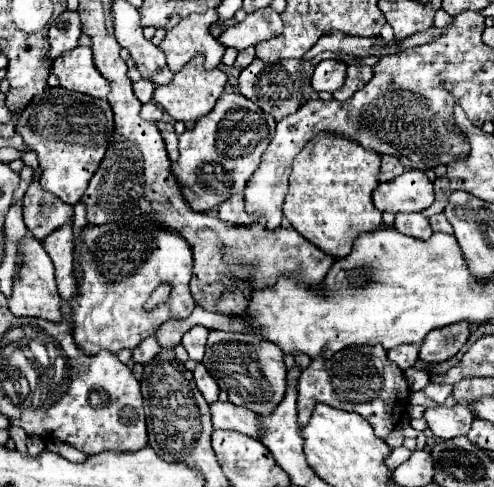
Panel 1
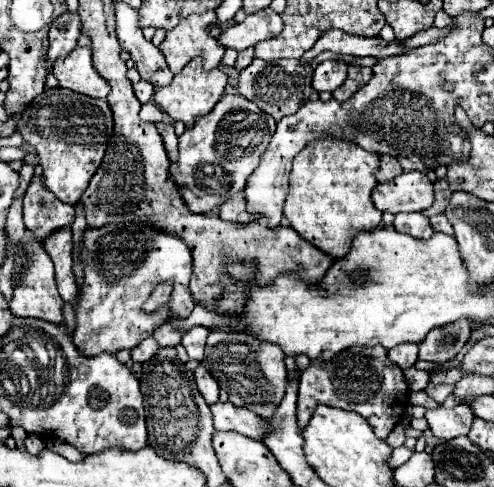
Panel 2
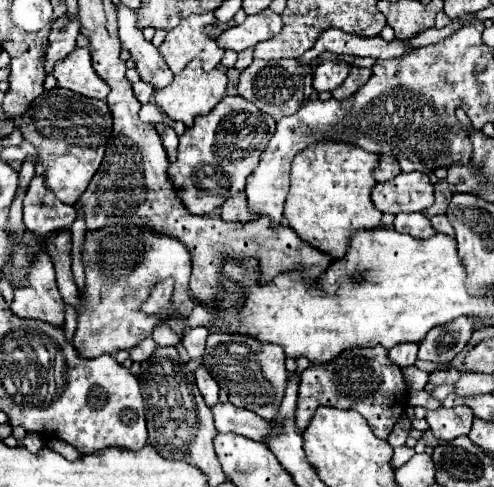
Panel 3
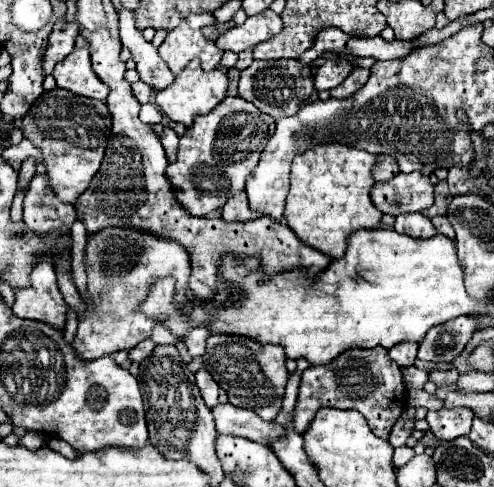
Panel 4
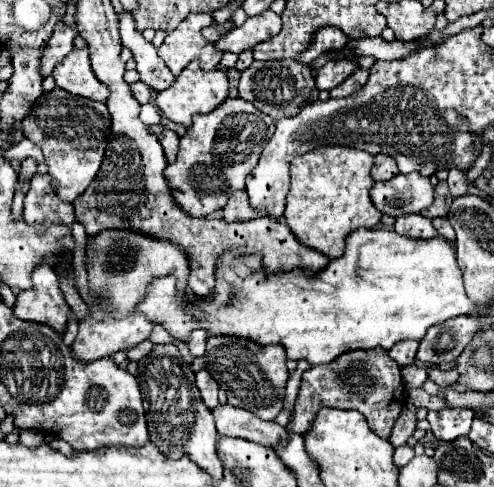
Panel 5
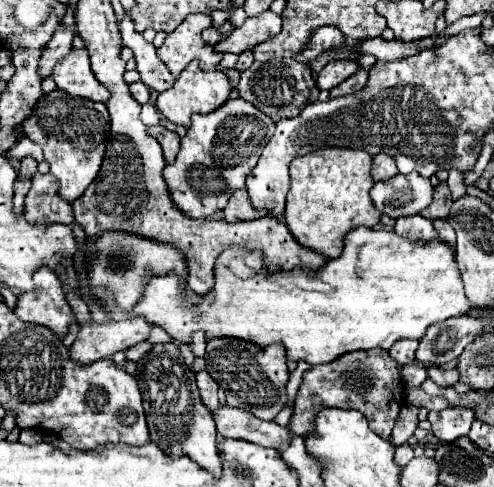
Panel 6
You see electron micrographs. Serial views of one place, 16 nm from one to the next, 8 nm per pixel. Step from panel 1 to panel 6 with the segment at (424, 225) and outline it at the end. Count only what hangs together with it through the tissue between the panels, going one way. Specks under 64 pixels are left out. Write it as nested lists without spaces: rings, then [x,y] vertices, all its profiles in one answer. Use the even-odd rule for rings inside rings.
[[[416,214],[416,216],[400,216],[396,220],[394,232],[408,240],[432,240],[438,238],[438,232],[432,226],[432,220]]]

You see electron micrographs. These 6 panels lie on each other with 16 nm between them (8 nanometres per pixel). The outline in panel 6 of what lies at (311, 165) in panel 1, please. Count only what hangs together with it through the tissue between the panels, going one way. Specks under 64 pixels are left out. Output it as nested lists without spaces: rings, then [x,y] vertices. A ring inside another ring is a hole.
[[[324,146],[310,154],[296,156],[290,164],[290,192],[286,196],[286,224],[294,238],[320,252],[326,258],[338,258],[342,254],[344,236],[360,226],[374,228],[380,224],[380,212],[370,200],[370,188],[374,180],[370,176],[372,156],[364,150]]]

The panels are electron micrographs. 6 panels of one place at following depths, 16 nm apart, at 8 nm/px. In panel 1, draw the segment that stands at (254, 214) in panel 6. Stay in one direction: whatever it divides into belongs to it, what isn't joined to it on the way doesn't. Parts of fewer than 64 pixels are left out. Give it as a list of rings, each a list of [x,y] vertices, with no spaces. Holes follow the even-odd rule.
[[[236,194],[218,206],[218,218],[228,224],[252,224],[254,218],[244,212],[244,198]]]

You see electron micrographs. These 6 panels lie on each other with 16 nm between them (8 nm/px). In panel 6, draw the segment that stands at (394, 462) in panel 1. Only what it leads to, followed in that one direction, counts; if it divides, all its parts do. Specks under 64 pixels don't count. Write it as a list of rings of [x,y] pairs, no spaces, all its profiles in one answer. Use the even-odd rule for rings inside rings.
[[[409,445],[396,447],[394,461],[401,467],[406,466],[414,458],[414,450]]]

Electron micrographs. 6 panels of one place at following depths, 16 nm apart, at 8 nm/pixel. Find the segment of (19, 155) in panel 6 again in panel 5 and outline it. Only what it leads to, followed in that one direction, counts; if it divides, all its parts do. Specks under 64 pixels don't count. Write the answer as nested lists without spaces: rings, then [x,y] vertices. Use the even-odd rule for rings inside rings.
[[[23,138],[18,144],[5,150],[2,156],[10,162],[13,160],[23,161],[27,157],[34,158],[37,163],[44,161],[41,148],[30,142],[27,138]]]

